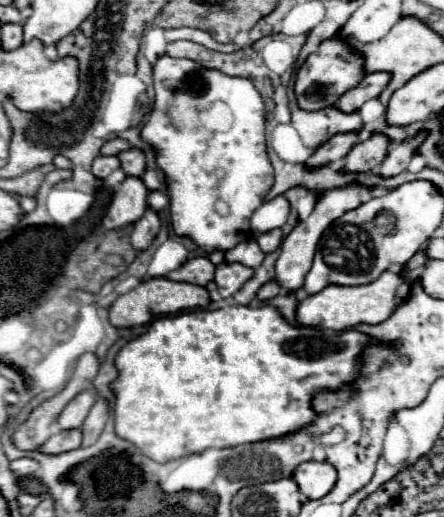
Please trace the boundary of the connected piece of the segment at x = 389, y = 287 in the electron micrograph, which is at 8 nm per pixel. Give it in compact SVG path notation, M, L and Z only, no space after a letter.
M384 272L378 280L362 286L326 286L322 292L308 296L296 306L296 322L300 326L312 326L322 330L348 330L356 324L380 324L396 308L394 296L404 278L396 272Z

